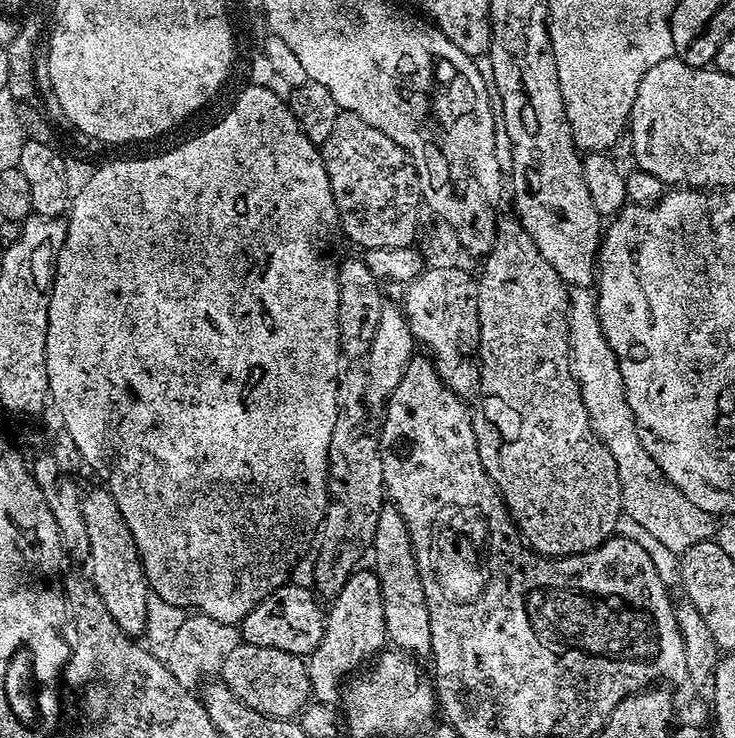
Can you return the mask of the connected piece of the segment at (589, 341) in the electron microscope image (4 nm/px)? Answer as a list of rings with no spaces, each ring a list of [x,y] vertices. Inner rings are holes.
[[[573,287],[568,293],[568,349],[572,352],[572,373],[580,387],[586,414],[598,438],[614,456],[618,466],[618,482],[622,486],[623,513],[643,525],[648,533],[654,534],[667,549],[677,554],[684,553],[698,542],[706,542],[716,536],[717,517],[702,510],[662,474],[658,462],[646,454],[642,438],[638,438],[638,426],[626,402],[626,390],[622,374],[618,370],[618,358],[602,332],[598,322],[596,294],[592,288]]]

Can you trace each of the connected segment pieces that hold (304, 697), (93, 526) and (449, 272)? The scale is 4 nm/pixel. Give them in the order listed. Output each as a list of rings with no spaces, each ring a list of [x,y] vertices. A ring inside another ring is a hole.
[[[241,642],[226,658],[219,675],[224,685],[246,706],[263,716],[272,716],[276,720],[291,720],[300,715],[312,696],[307,668],[307,663],[294,653]]]
[[[95,487],[89,492],[87,489],[80,497],[82,518],[86,520],[86,535],[90,538],[86,572],[98,590],[98,598],[102,598],[106,610],[114,617],[114,622],[118,622],[118,626],[126,635],[140,638],[143,637],[146,630],[146,608],[150,595],[148,579],[144,573],[144,567],[140,565],[140,555],[138,554],[138,546],[134,542],[134,534],[130,534],[130,526],[126,526],[126,522],[122,518],[122,510],[118,510],[118,502],[114,502],[114,498],[109,494],[107,488]]]
[[[425,267],[403,289],[402,307],[417,345],[425,344],[442,382],[459,396],[471,397],[480,387],[478,280],[471,271]]]

